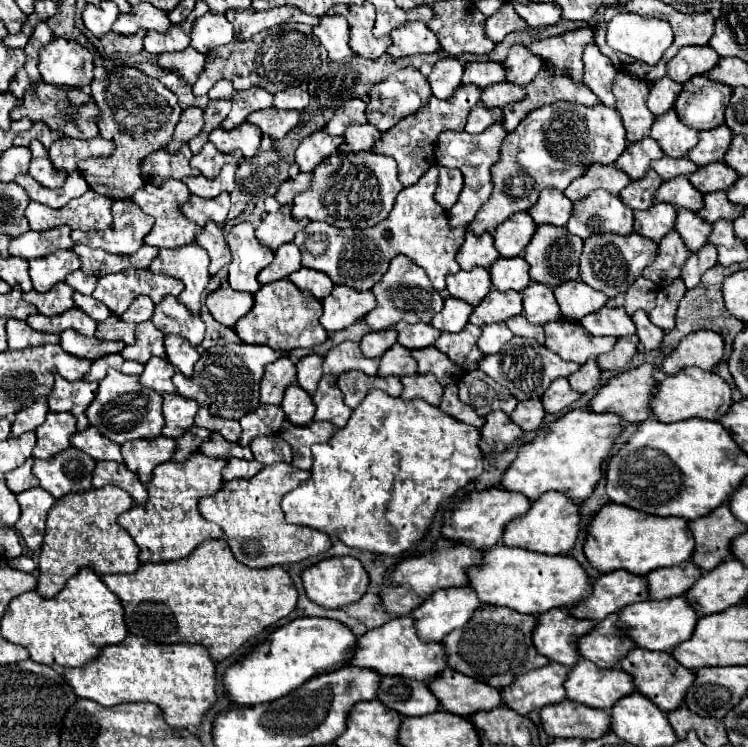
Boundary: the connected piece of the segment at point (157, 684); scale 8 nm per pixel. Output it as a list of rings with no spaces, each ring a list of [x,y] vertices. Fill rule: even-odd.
[[[130,634],[118,646],[106,646],[98,660],[82,668],[64,668],[64,678],[80,698],[96,700],[102,706],[118,706],[124,702],[152,702],[176,730],[196,730],[206,712],[216,704],[216,666],[204,646],[198,644],[154,644],[146,638]]]

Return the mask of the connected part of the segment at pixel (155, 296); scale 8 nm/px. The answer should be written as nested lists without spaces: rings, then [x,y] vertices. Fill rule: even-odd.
[[[132,268],[132,270],[100,276],[92,296],[98,298],[102,304],[106,304],[110,308],[110,312],[122,314],[124,310],[128,310],[128,306],[134,302],[136,296],[148,296],[154,304],[160,304],[166,296],[180,296],[182,290],[184,290],[184,284],[176,278],[162,276],[162,274],[152,274],[148,268]]]

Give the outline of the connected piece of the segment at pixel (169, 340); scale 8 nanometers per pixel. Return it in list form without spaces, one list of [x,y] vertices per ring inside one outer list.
[[[174,334],[166,336],[164,340],[164,348],[166,348],[166,356],[168,362],[172,362],[172,366],[182,372],[184,376],[192,374],[192,368],[196,364],[196,360],[200,358],[200,354],[196,352],[194,346],[190,346],[184,338],[178,338]]]

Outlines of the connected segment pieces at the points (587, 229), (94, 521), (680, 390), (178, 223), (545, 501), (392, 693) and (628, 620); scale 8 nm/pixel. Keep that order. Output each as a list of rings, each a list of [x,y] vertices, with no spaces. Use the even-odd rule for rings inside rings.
[[[596,190],[584,200],[574,202],[572,216],[566,224],[570,234],[580,236],[582,240],[592,234],[620,234],[626,236],[634,224],[634,210],[620,202],[618,196],[612,196],[604,190]]]
[[[104,486],[100,490],[88,490],[82,494],[68,494],[68,498],[58,500],[46,520],[44,542],[38,562],[38,588],[42,598],[54,598],[82,568],[92,568],[98,576],[106,574],[132,574],[138,570],[138,546],[132,536],[122,530],[116,522],[120,514],[130,510],[132,498],[126,490],[116,486]]]
[[[686,368],[676,376],[666,376],[658,386],[652,398],[652,412],[660,422],[680,422],[688,418],[704,418],[704,420],[720,420],[728,406],[732,406],[732,390],[716,372]]]
[[[166,182],[162,186],[152,186],[146,184],[142,190],[138,190],[132,200],[150,216],[156,218],[154,228],[150,230],[148,238],[144,238],[144,242],[148,246],[156,246],[156,248],[180,248],[184,244],[194,242],[196,234],[200,232],[200,226],[196,226],[194,222],[188,222],[188,218],[184,218],[184,214],[180,214],[180,206],[184,202],[188,202],[190,198],[190,190],[184,186],[184,182]]]
[[[548,492],[542,494],[524,516],[508,524],[502,542],[506,546],[518,546],[540,554],[568,554],[574,548],[578,534],[580,534],[580,506],[564,494]]]
[[[384,676],[376,698],[404,716],[424,716],[440,710],[438,698],[434,698],[426,682],[404,676]]]
[[[684,596],[668,600],[644,600],[632,606],[626,606],[620,612],[620,626],[626,634],[640,646],[648,650],[674,650],[680,642],[686,642],[694,634],[694,626],[700,620],[700,612]]]

